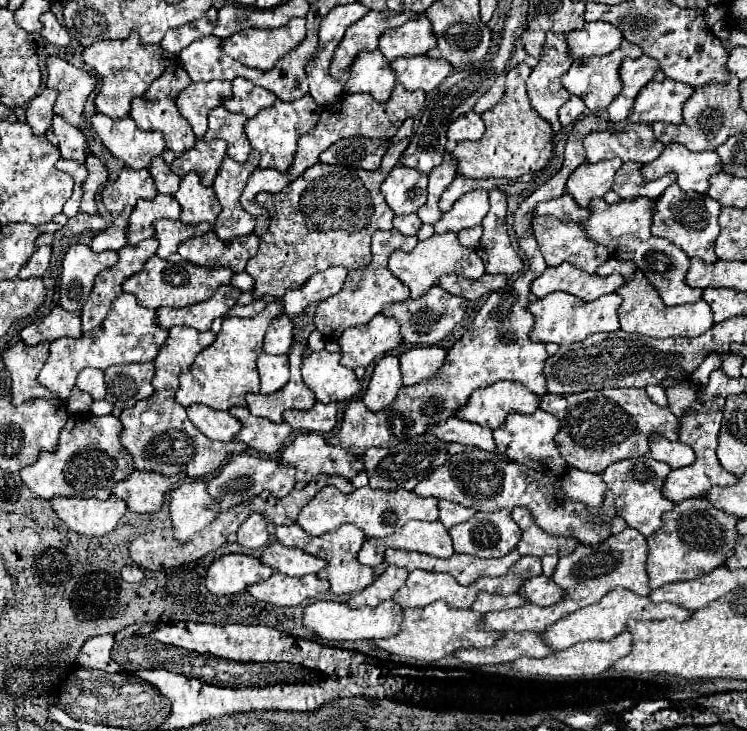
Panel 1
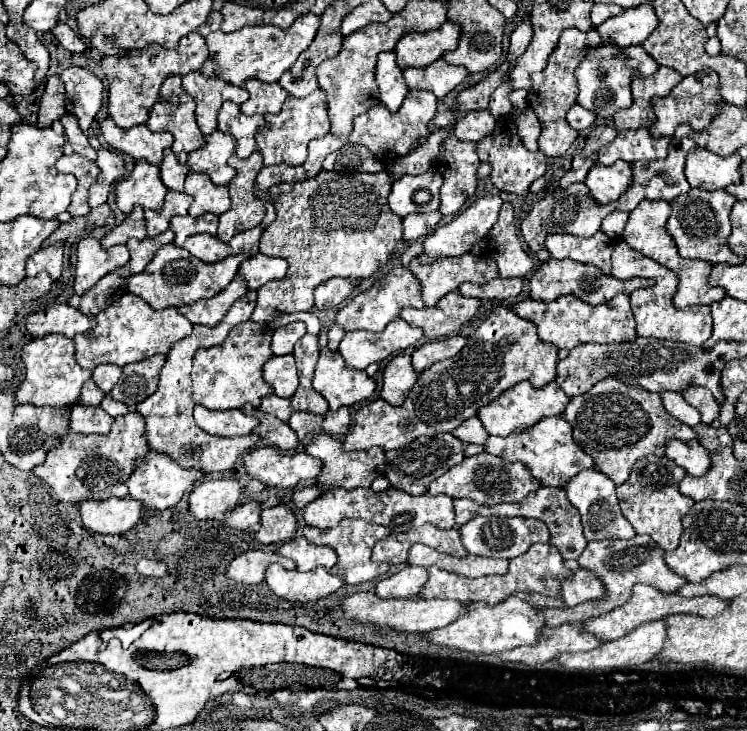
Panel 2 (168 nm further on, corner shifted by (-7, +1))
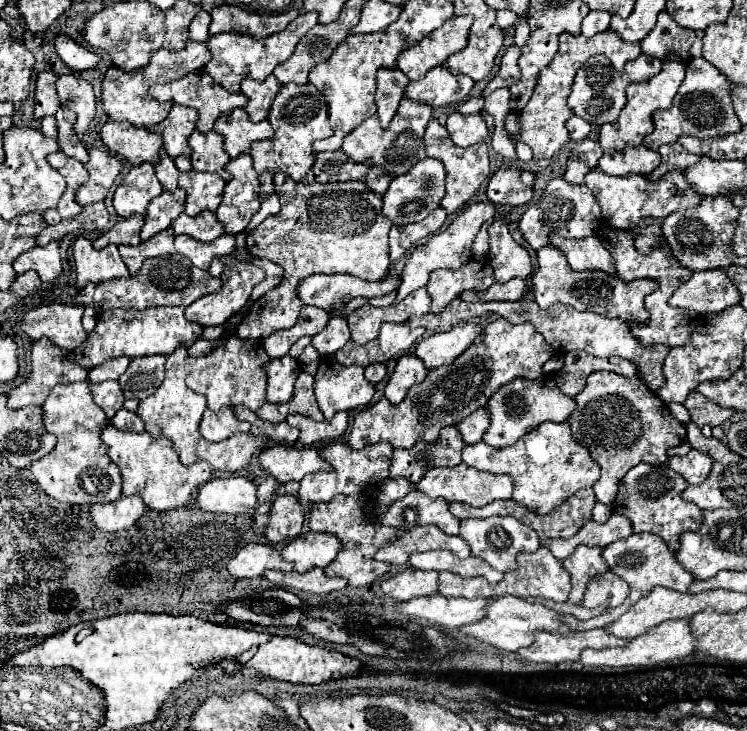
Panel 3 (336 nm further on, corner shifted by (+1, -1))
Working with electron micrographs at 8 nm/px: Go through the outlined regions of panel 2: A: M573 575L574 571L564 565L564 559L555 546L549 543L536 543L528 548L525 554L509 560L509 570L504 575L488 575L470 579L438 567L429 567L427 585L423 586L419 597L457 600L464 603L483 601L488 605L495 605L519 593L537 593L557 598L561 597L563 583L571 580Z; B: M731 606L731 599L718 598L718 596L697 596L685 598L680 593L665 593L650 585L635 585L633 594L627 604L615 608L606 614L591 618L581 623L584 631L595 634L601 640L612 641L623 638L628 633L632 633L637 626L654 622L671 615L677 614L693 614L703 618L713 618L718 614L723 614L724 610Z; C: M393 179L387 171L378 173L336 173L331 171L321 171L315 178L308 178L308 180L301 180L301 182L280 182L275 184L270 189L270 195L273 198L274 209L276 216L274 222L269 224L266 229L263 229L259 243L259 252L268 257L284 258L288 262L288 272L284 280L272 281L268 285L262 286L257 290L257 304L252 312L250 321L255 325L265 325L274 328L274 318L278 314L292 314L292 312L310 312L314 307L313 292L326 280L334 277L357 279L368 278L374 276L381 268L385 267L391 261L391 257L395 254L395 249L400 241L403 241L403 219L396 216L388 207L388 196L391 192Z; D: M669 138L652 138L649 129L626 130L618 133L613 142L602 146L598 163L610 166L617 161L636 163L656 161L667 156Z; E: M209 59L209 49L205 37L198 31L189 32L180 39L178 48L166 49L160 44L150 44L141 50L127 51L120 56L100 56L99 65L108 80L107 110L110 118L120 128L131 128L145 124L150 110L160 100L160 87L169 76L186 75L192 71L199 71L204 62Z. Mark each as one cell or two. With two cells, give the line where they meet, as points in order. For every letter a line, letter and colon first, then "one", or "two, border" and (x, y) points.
A: one
B: one
C: one
D: one
E: one

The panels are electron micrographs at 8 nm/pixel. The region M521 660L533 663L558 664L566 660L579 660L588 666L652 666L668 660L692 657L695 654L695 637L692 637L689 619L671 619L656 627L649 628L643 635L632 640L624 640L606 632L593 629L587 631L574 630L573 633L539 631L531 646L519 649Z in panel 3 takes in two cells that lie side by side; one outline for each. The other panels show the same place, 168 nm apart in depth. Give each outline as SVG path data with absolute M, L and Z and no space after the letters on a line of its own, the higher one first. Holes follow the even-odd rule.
M671 619L649 628L643 635L635 636L628 645L596 650L586 648L580 654L579 662L588 666L652 666L668 660L692 657L695 654L695 637L692 637L689 619Z
M574 630L573 633L539 631L531 646L519 649L521 660L533 663L558 664L566 660L579 660L586 648L603 650L628 645L629 640L617 638L606 630Z

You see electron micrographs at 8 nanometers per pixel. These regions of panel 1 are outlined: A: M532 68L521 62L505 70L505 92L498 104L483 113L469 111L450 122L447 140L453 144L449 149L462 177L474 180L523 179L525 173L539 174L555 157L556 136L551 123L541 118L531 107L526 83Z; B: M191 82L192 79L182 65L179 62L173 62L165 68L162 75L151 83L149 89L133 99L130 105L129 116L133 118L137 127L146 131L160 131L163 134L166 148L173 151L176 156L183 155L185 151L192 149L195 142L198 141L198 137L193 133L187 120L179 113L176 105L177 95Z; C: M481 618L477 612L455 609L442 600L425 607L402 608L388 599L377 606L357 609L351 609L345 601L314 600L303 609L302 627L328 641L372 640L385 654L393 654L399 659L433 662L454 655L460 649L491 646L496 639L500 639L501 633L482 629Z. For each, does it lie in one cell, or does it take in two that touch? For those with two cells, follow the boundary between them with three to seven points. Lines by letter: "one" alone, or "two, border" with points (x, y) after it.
A: two, border (480, 114), (480, 119), (485, 126), (481, 136), (477, 140), (466, 139), (452, 143)
B: one
C: two, border (402, 608), (401, 622), (397, 631), (386, 637), (374, 640)

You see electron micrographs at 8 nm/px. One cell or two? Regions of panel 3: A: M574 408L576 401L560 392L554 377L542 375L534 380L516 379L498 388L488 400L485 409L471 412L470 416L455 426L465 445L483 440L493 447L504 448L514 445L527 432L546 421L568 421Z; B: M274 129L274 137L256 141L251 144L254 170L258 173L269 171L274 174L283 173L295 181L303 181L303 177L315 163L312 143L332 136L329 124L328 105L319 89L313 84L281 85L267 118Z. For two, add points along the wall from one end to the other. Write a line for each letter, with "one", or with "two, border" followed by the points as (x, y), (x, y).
A: two, border (486, 408), (489, 425), (482, 435), (483, 439)
B: one

